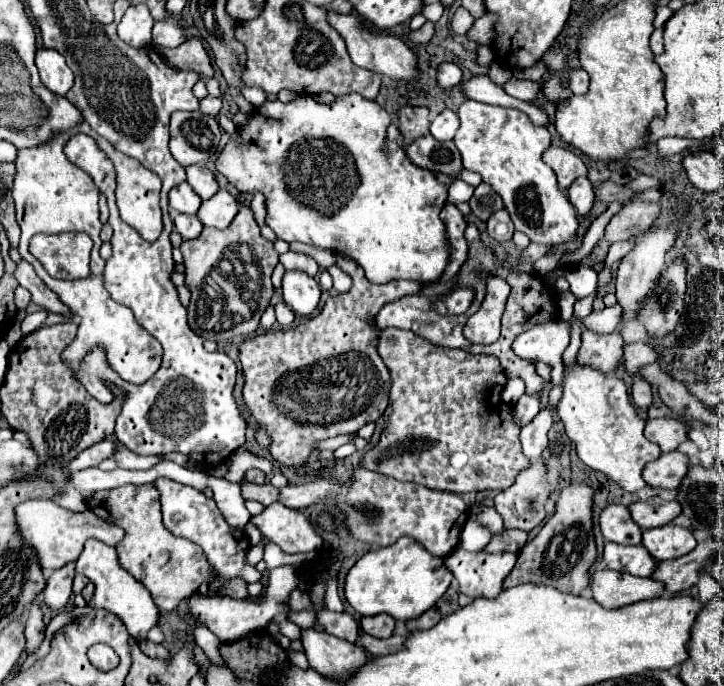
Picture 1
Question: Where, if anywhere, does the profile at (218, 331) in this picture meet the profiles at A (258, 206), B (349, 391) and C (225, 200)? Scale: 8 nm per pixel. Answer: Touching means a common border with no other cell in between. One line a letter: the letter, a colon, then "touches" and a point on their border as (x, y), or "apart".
A: touches (254, 217)
B: touches (250, 335)
C: touches (227, 226)

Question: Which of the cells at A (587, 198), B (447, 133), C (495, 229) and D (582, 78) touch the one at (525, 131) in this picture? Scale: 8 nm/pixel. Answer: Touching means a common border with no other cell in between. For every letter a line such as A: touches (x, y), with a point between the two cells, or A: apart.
A: touches (570, 203)
B: touches (459, 125)
C: touches (511, 220)
D: apart

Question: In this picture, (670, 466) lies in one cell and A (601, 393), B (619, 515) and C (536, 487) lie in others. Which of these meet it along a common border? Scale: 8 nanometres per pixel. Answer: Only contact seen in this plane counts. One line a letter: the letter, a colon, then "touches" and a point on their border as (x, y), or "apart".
A: touches (644, 467)
B: apart
C: apart

